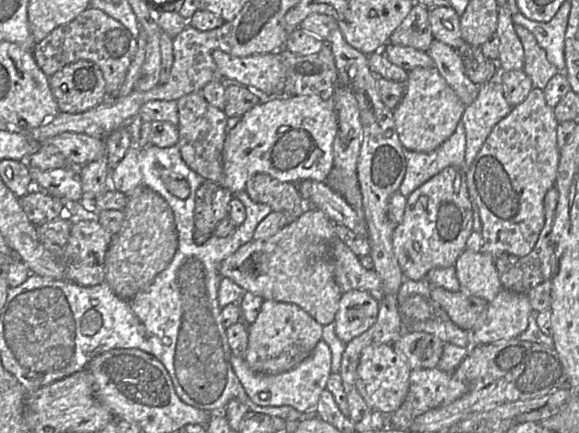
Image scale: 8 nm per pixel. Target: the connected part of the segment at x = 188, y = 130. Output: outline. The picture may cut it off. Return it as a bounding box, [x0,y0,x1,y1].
[177,91,228,184]

